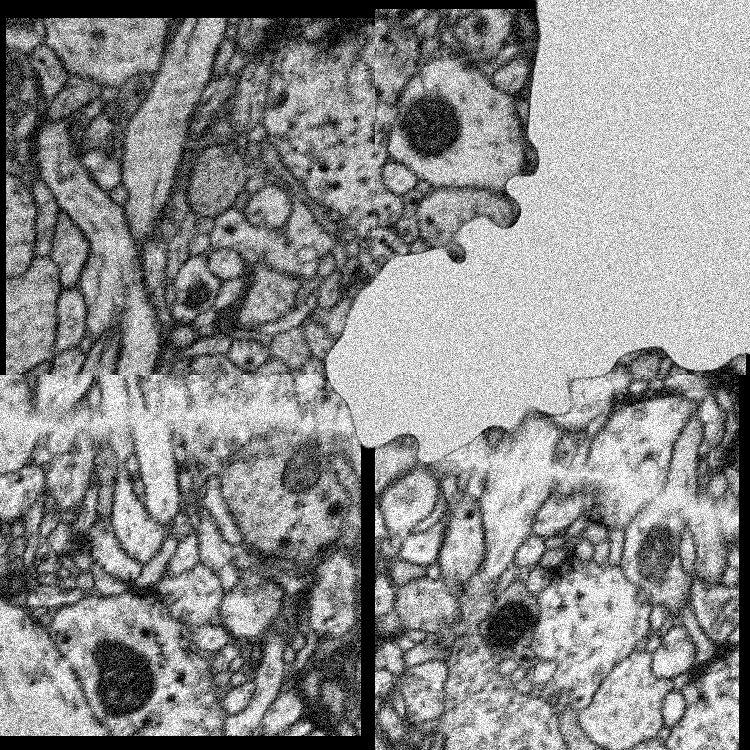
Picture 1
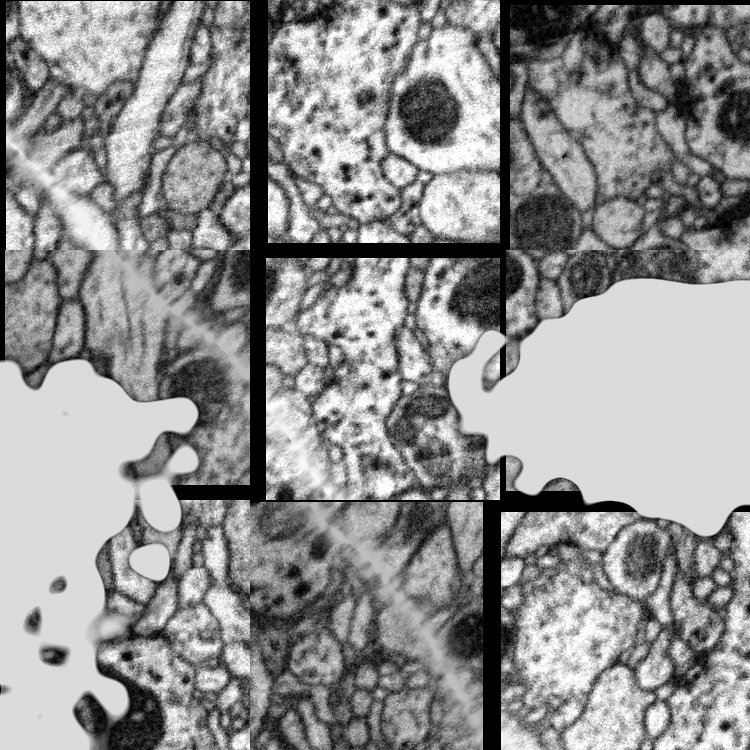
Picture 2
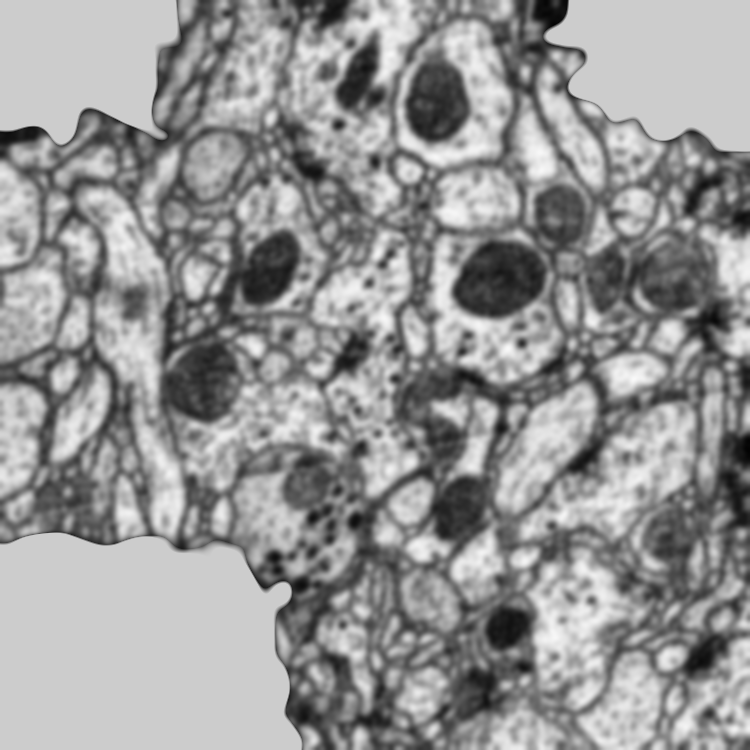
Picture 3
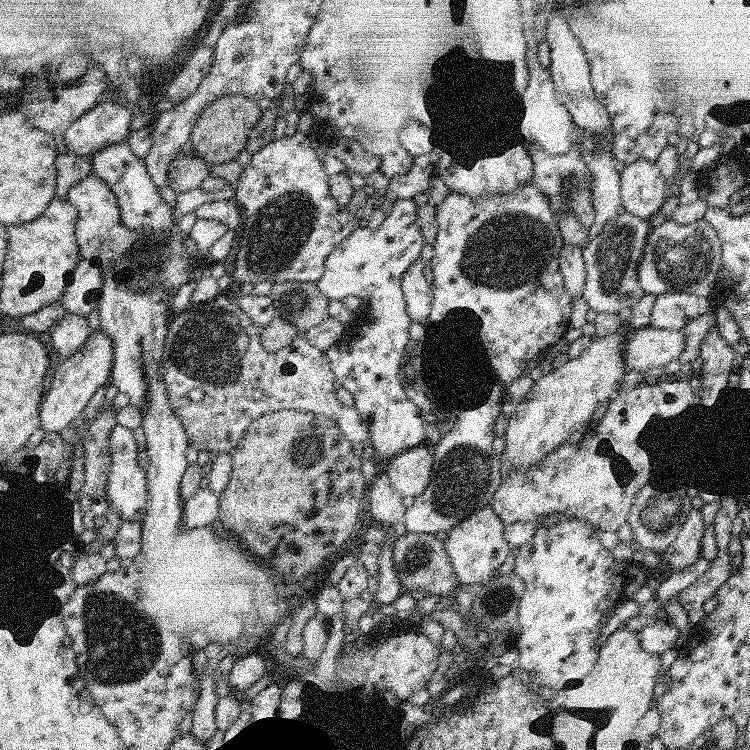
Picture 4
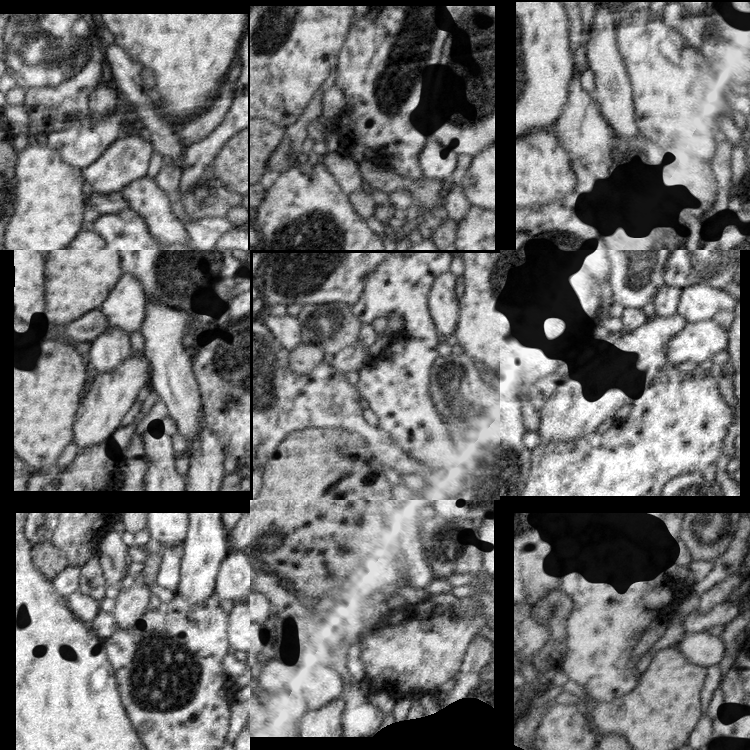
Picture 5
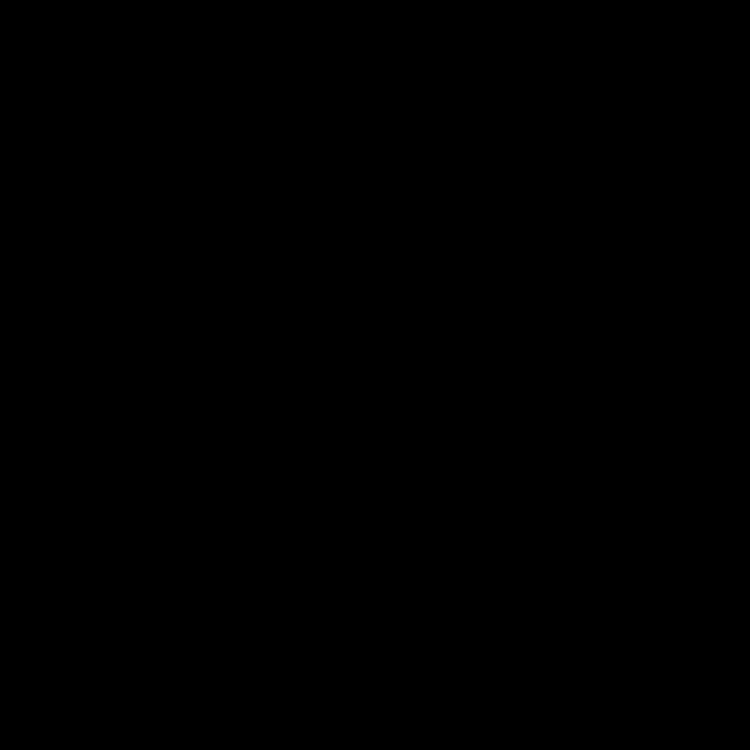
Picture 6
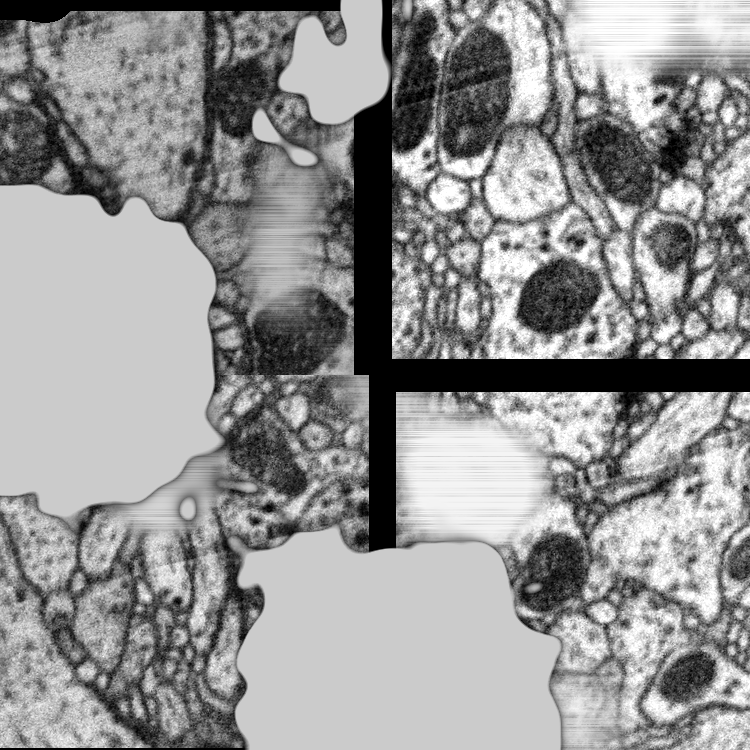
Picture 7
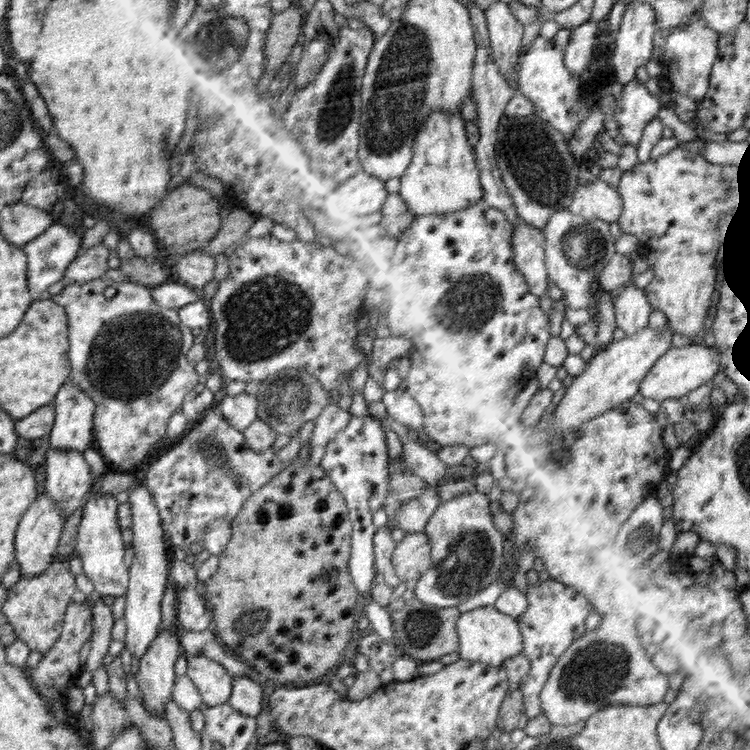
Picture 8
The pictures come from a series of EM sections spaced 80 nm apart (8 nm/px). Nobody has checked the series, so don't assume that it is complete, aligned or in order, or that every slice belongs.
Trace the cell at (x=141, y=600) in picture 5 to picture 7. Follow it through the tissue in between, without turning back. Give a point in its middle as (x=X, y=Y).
(x=174, y=719)

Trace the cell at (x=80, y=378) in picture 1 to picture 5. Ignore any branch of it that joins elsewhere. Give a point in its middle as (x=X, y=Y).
(x=113, y=394)

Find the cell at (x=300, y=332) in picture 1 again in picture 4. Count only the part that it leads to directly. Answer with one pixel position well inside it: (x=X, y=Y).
(x=303, y=305)

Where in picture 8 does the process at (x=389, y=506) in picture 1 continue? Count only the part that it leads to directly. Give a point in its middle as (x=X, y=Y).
(x=412, y=557)

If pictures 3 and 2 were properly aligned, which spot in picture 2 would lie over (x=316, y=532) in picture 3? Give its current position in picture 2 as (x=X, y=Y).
(x=293, y=562)

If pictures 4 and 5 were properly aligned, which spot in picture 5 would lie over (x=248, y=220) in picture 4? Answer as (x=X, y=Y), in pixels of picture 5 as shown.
(x=271, y=243)

